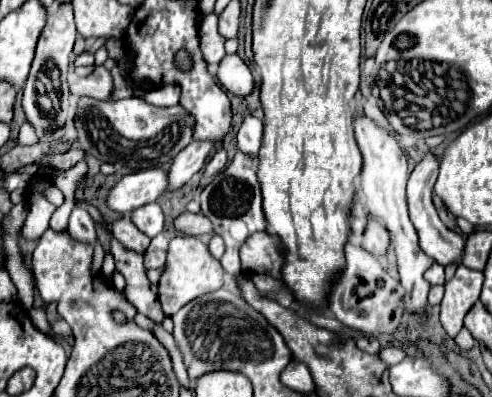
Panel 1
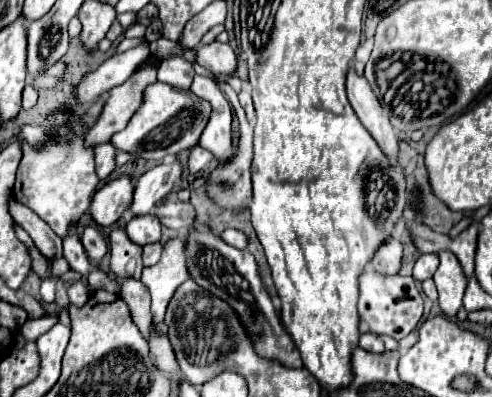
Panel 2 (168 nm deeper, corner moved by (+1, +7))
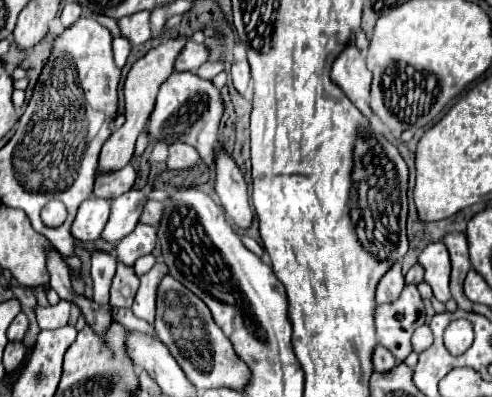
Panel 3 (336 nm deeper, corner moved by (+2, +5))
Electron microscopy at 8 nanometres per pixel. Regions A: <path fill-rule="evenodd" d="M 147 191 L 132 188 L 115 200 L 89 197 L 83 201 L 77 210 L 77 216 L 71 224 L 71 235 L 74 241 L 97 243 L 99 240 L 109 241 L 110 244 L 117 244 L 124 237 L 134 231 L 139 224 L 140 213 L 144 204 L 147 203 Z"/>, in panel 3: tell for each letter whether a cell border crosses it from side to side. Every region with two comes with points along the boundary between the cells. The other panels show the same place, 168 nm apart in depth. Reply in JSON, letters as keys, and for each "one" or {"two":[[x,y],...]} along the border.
{"A":{"two":[[112,200],[110,211],[107,214],[107,219],[99,236],[100,239]]}}

